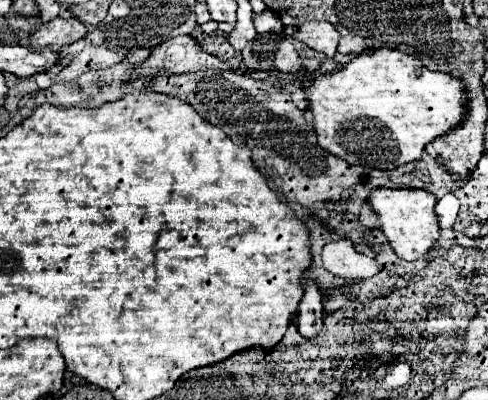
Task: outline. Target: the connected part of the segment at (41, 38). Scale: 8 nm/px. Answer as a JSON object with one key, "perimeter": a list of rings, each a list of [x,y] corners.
{"perimeter":[[[56,17],[50,23],[40,25],[32,35],[30,35],[30,47],[32,49],[52,49],[60,51],[68,47],[70,43],[82,39],[88,29],[86,25],[76,19],[76,17]]]}

